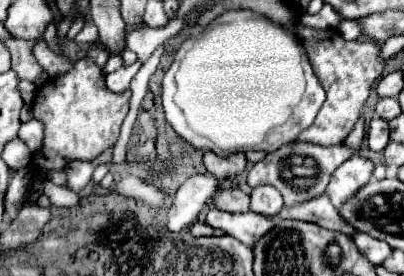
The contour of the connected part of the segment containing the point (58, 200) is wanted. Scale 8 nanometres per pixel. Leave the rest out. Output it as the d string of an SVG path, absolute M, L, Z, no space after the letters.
M45 181L43 193L49 197L49 201L53 203L53 207L75 207L79 203L79 195L65 189L65 187L57 187L51 181Z

